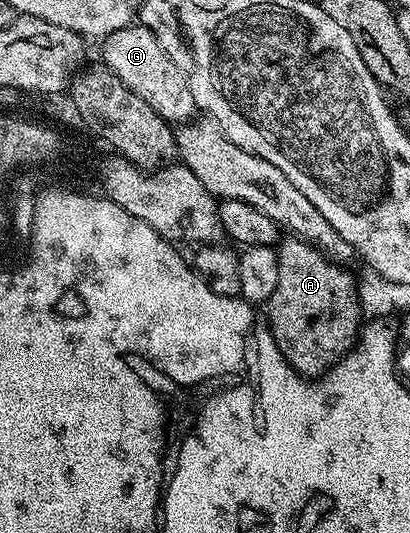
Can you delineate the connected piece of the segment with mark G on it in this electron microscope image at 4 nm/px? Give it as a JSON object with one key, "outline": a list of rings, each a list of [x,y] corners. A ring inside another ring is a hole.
{"outline":[[[134,23],[115,31],[104,38],[100,60],[123,83],[147,103],[164,121],[170,123],[185,123],[195,113],[197,104],[189,90],[187,79],[183,71],[179,71],[177,64],[166,55],[165,49],[155,39],[155,35],[145,25]]]}

